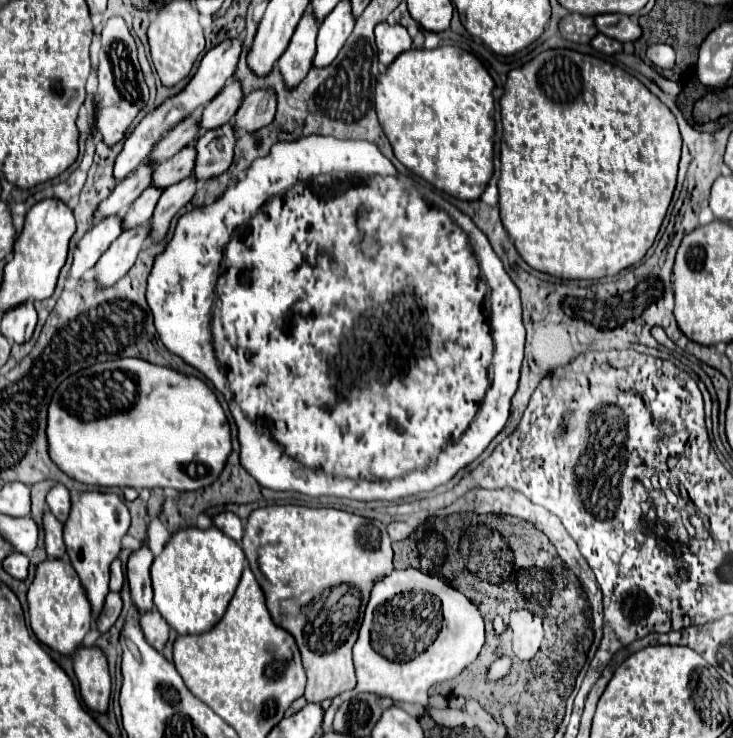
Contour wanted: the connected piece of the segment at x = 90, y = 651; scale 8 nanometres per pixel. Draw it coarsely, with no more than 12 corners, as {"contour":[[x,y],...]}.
{"contour":[[96,646],[74,658],[80,696],[92,712],[108,712],[110,674]]}

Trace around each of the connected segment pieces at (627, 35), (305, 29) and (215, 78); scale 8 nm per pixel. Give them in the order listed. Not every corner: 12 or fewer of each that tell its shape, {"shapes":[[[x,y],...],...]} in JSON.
{"shapes":[[[600,14],[598,32],[620,42],[634,42],[642,34],[636,18]],[[308,8],[278,60],[288,86],[298,86],[316,56],[318,24]],[[224,40],[174,98],[126,138],[114,164],[122,180],[182,118],[202,110],[234,76],[242,40]]]}

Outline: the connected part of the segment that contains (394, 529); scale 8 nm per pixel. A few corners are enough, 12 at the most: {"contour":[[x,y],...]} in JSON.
{"contour":[[392,522],[388,526],[394,542],[408,538],[412,530],[406,522]]}

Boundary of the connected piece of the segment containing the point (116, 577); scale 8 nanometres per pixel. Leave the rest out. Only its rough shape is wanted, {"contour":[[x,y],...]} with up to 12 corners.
{"contour":[[120,560],[110,566],[110,590],[120,592],[124,584]]}

